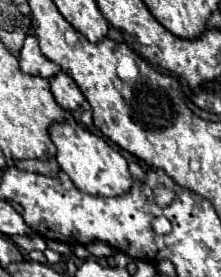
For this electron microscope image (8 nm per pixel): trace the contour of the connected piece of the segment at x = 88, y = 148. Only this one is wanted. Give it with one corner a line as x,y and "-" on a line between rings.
67,117
61,123
51,123
49,137
57,147
59,167
71,177
71,181
79,191
89,195
113,197
113,195
123,195
131,189
133,179
129,175
125,157
119,151
115,151
103,137
93,135
87,127
77,123
73,117

